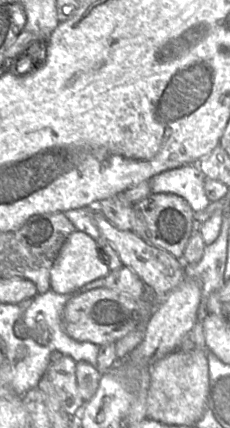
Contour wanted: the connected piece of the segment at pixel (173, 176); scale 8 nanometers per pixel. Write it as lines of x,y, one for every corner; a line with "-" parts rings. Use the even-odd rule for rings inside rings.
193,164
162,172
148,181
151,193
176,194
196,213
210,204
204,190
205,178
199,167

